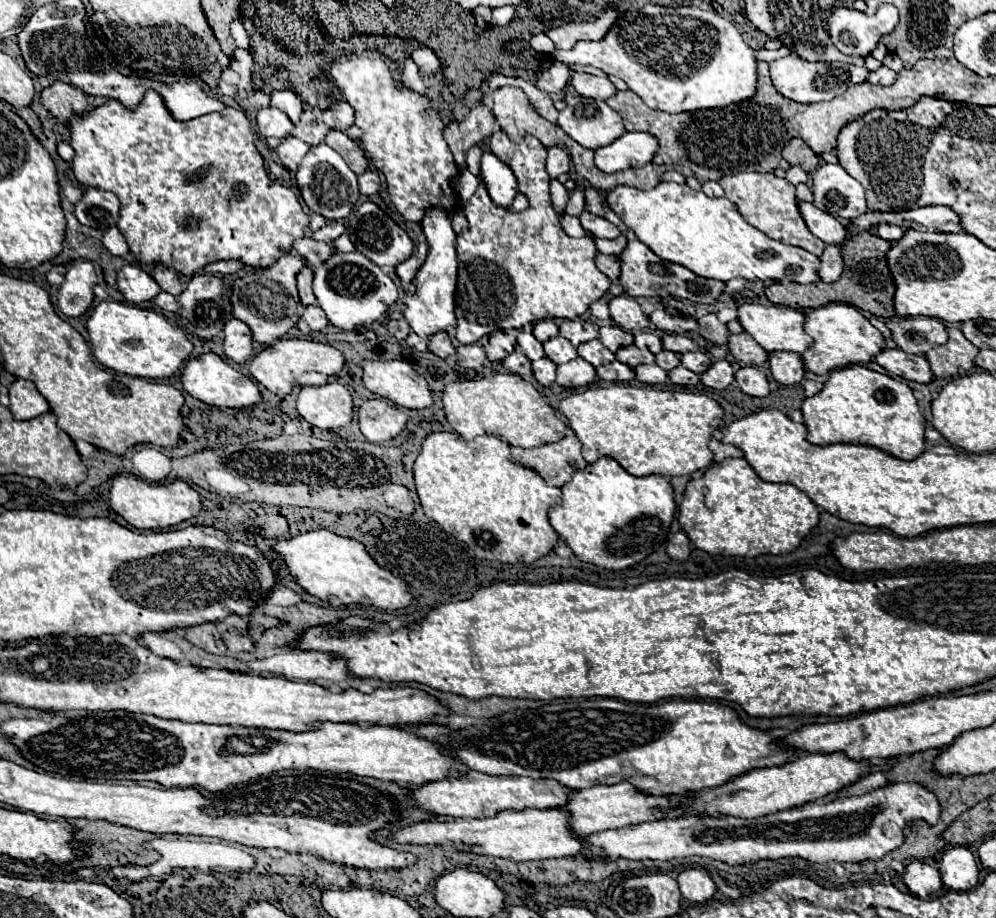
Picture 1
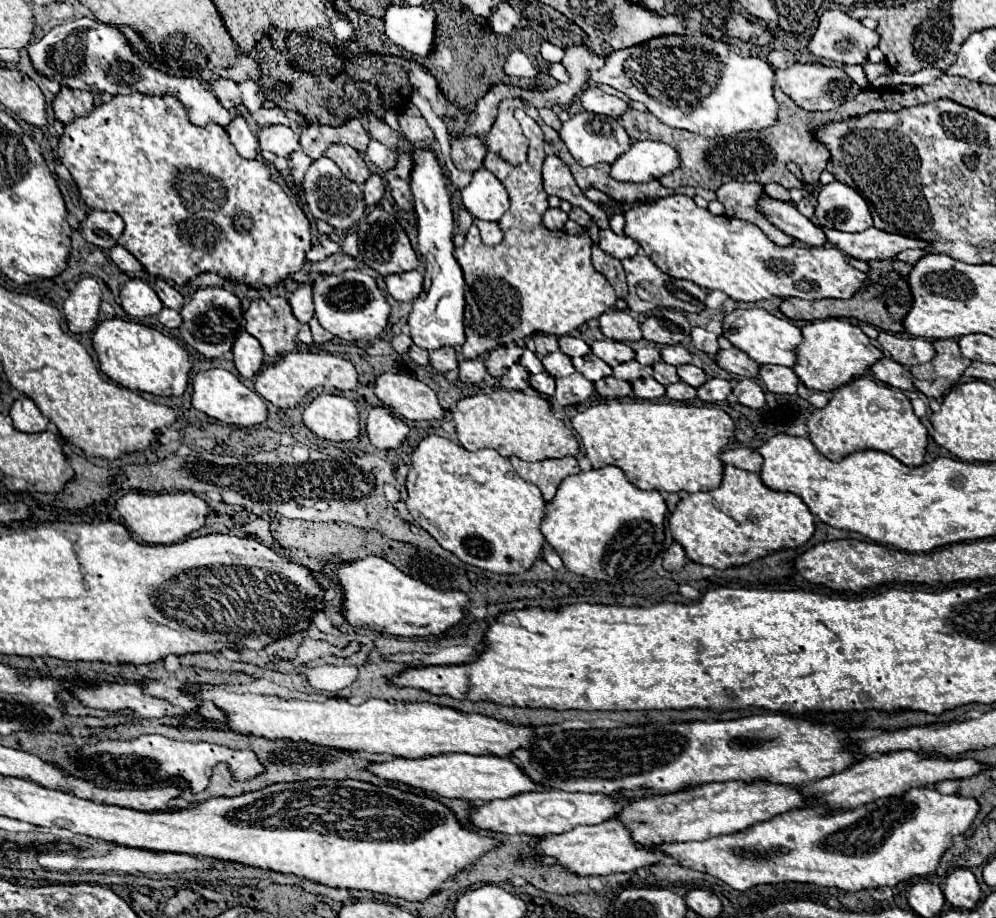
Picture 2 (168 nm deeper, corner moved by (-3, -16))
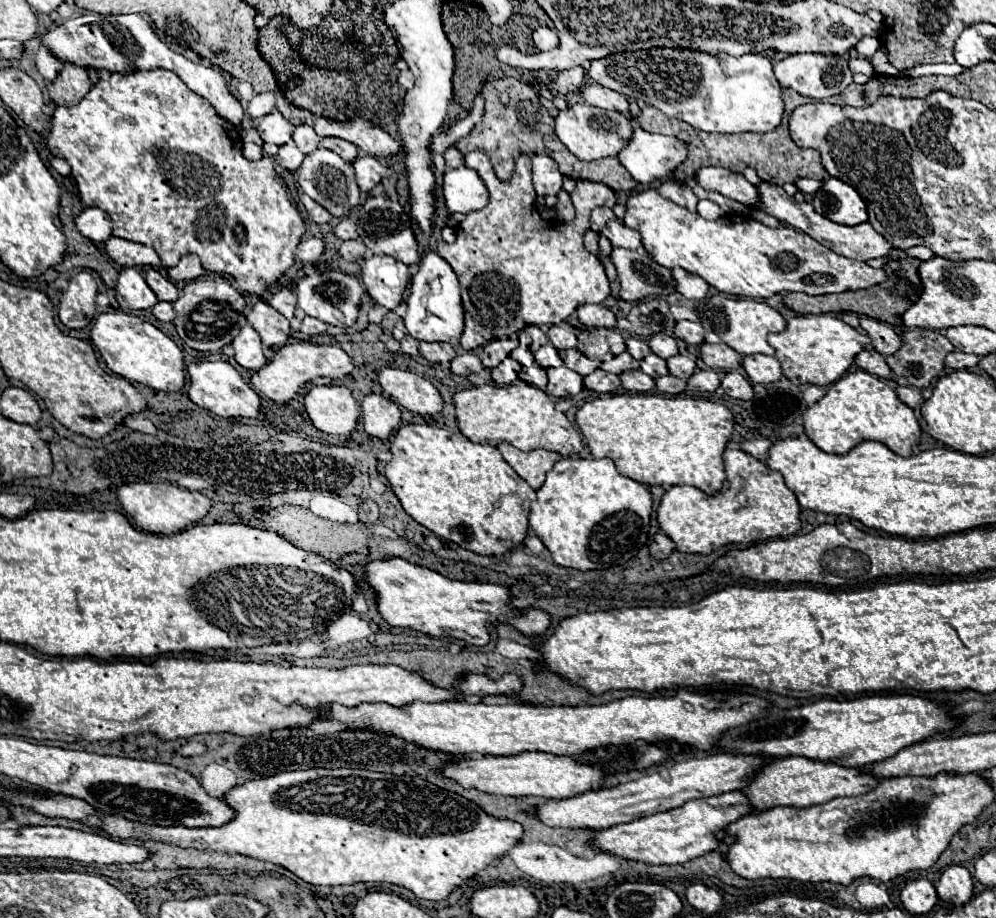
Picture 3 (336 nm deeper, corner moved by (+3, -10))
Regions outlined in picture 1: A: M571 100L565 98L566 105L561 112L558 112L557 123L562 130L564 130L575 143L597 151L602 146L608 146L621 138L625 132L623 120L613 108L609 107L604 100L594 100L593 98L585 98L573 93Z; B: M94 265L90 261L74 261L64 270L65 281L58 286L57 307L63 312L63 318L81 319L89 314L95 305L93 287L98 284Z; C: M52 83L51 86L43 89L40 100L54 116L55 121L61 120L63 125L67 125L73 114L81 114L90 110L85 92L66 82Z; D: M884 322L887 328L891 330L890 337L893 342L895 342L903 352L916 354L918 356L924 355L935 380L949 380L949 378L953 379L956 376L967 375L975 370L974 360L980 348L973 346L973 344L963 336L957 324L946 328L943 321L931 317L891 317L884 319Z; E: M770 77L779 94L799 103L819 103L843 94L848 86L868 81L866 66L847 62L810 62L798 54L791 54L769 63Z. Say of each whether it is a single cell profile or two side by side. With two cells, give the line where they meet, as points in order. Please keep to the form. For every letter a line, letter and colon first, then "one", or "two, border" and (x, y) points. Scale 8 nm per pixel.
A: one
B: one
C: one
D: two, border (946, 328), (946, 341), (932, 347), (923, 354)
E: one

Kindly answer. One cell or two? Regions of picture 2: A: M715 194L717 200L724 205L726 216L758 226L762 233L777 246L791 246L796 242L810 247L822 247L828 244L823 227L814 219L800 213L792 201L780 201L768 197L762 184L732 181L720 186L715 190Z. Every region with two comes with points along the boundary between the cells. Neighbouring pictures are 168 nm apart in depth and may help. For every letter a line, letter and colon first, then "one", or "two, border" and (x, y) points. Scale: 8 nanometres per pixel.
A: two, border (765, 195), (758, 202), (759, 210), (772, 223), (796, 241)

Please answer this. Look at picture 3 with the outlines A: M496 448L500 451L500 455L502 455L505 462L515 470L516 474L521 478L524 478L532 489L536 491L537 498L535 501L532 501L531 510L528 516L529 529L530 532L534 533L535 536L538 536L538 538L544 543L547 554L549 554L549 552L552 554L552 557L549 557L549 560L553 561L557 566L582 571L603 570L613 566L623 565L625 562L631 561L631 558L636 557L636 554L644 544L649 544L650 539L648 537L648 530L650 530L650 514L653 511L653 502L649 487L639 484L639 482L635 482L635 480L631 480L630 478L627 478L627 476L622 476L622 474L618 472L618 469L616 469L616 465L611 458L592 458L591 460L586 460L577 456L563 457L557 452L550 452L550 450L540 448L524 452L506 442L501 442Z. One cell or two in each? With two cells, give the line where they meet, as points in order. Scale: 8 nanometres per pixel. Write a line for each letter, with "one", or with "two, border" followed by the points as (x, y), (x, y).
A: two, border (562, 457), (545, 474), (544, 481), (536, 491)

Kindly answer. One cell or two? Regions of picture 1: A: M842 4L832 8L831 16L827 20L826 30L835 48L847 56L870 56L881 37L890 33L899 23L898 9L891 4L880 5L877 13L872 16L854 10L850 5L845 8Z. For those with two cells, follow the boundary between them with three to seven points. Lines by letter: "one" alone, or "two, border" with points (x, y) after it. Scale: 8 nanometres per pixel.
A: one

